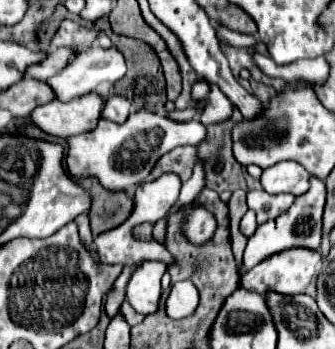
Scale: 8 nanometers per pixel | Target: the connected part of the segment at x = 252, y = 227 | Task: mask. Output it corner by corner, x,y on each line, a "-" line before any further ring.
249,210
247,212
247,218
243,218
241,220
241,232
243,232
243,236
247,236
247,238
251,238
253,234
255,234
255,230
257,230
257,220
255,220
255,212
253,210

